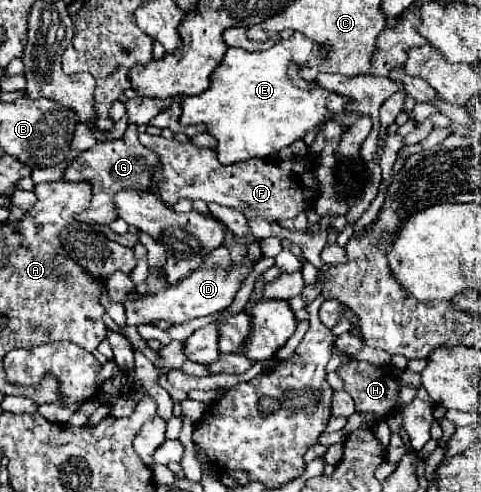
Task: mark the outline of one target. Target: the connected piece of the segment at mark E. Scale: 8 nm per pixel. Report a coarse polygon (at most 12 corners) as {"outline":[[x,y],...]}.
{"outline":[[302,33],[228,49],[210,89],[182,99],[222,165],[318,133],[354,99],[290,67],[330,53]]}

